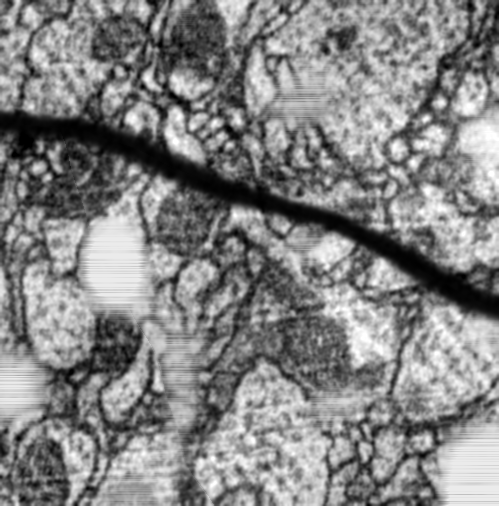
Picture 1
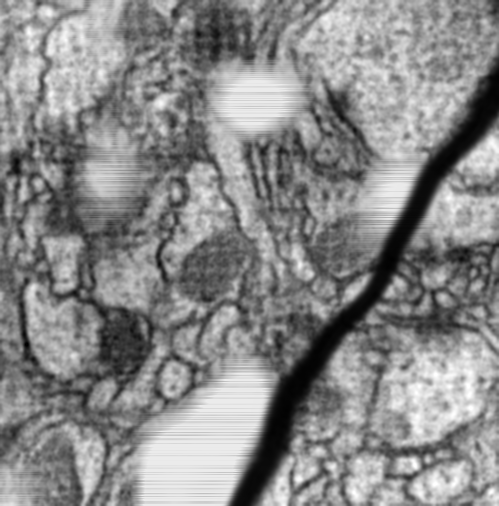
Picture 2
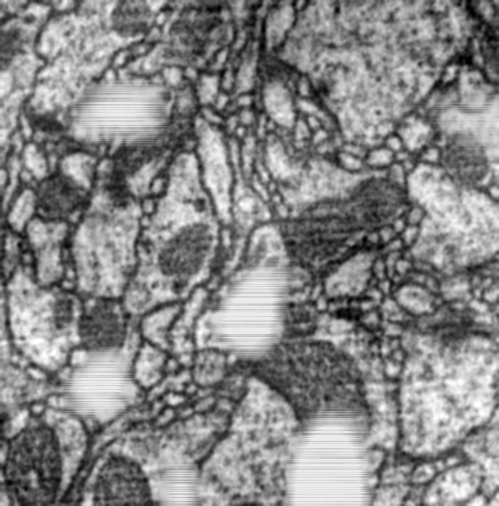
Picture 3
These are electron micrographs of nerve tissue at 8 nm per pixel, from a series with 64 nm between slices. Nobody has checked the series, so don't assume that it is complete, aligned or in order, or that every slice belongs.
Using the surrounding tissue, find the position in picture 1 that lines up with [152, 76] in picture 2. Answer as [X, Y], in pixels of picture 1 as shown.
[127, 86]

